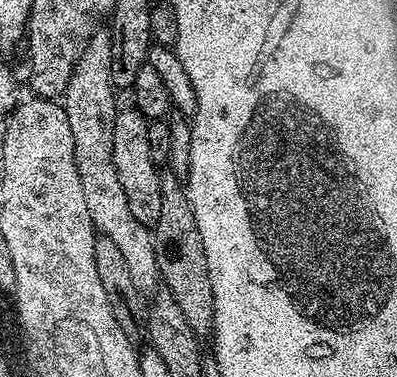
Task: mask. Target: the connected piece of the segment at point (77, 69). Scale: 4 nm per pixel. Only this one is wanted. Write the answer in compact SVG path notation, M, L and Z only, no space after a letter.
M99 30L91 34L72 70L72 78L64 93L64 107L68 114L68 126L72 126L74 161L80 174L80 187L84 190L88 214L95 229L101 235L112 238L112 243L119 248L136 290L150 294L160 284L154 234L147 225L136 222L132 209L128 207L128 198L124 198L124 186L120 186L112 158L112 130L118 117L114 101L116 89L112 82L113 41L114 37L109 31Z

